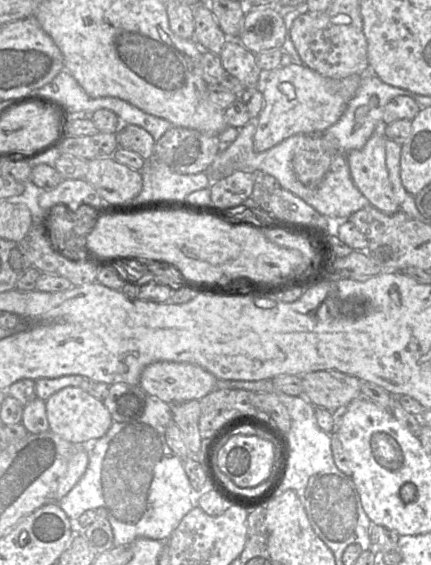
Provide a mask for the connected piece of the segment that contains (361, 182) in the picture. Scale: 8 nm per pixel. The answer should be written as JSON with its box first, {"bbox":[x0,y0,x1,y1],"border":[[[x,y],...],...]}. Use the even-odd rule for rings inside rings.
{"bbox":[347,126,400,214],"border":[[[382,126],[361,149],[350,151],[347,161],[354,184],[370,205],[386,214],[394,214],[400,207],[386,166],[386,139]]]}

